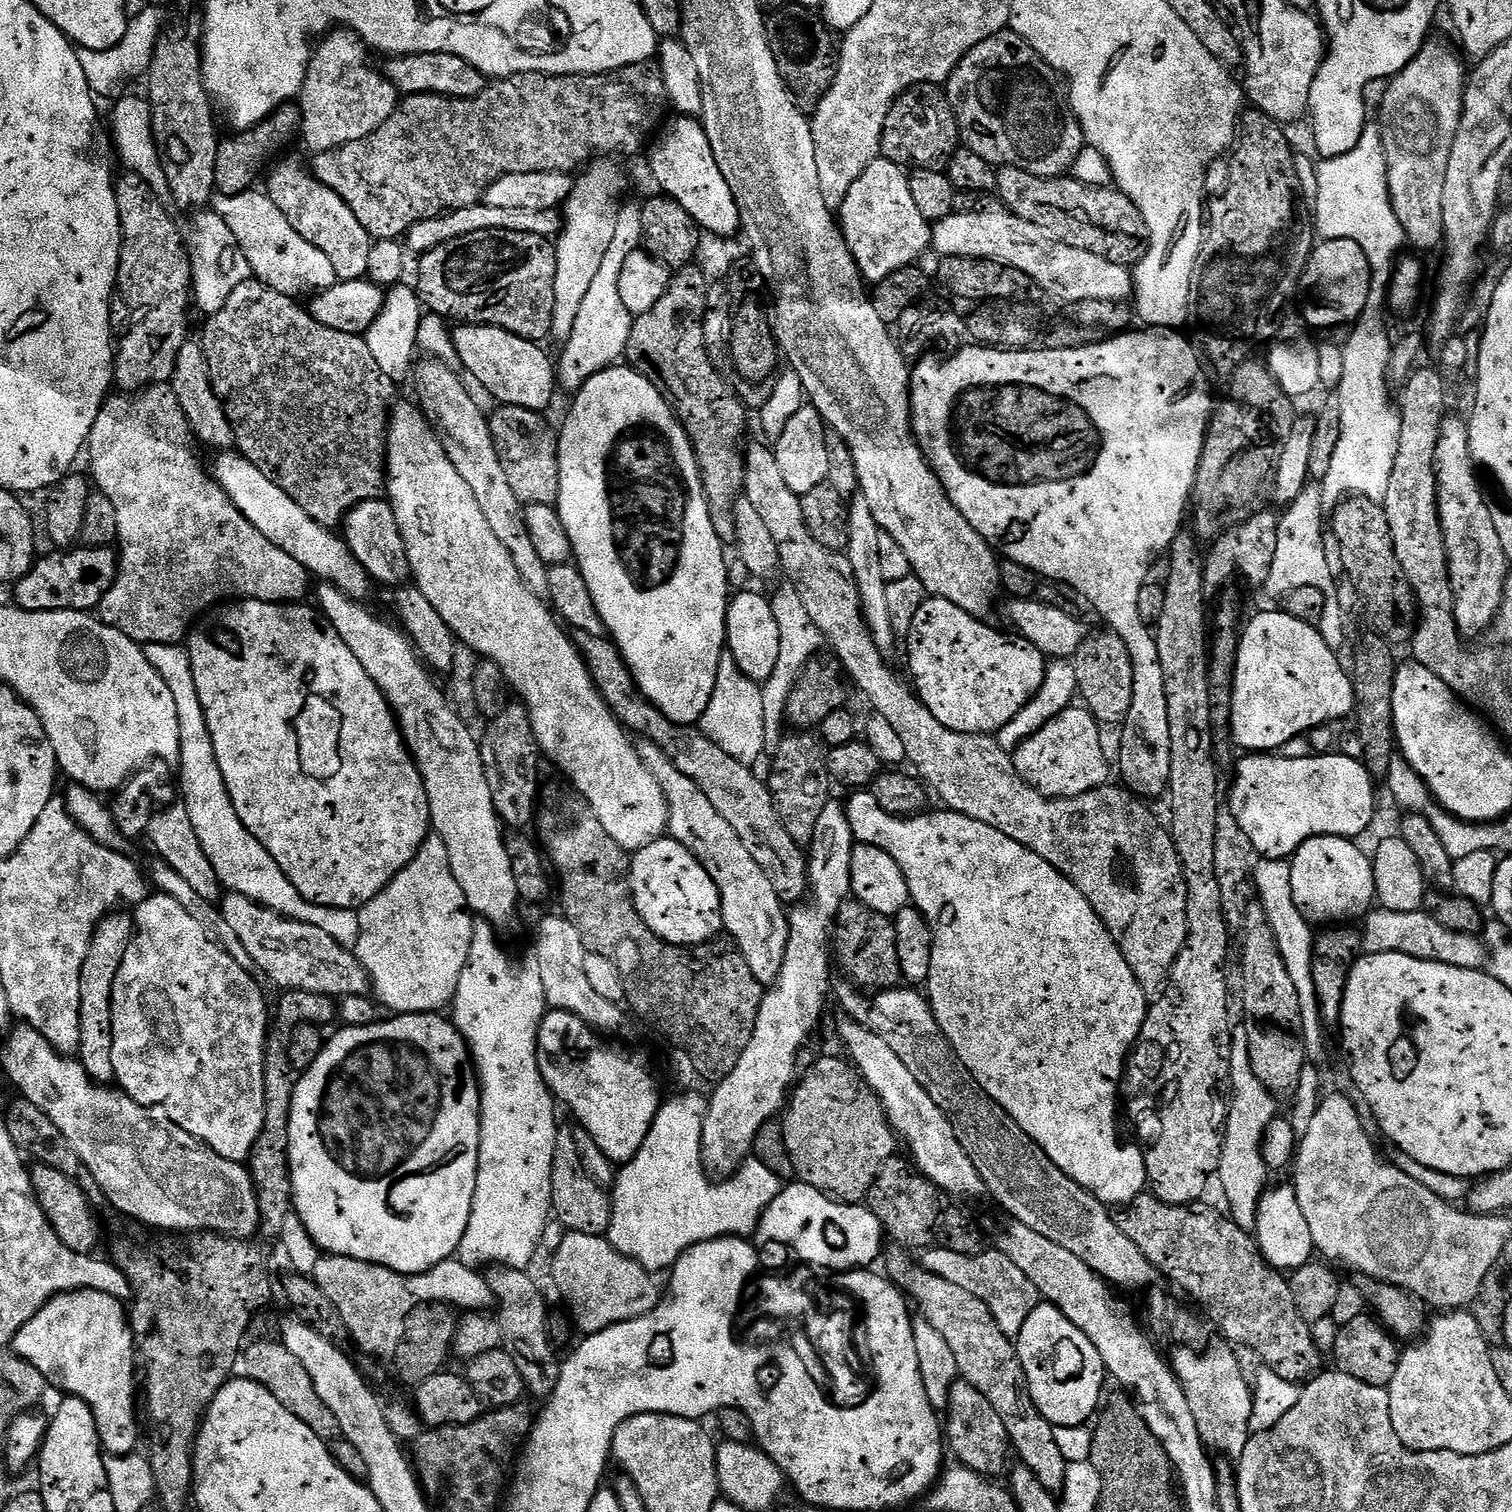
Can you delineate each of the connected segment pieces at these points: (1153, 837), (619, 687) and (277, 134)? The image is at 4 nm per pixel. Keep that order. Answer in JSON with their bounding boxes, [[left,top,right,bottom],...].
[[743,443,1188,993],[574,632,808,906],[216,102,302,196]]

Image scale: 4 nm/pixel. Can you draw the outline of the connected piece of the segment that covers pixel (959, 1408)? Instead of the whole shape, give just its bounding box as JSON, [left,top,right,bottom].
[946,1379,1010,1478]

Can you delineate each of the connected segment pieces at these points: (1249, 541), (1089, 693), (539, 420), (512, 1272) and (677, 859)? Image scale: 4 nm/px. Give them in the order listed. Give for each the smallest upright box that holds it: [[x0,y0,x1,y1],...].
[[1204,510,1278,589],[1075,630,1133,725],[488,404,560,505],[486,1266,560,1398],[628,838,724,946]]

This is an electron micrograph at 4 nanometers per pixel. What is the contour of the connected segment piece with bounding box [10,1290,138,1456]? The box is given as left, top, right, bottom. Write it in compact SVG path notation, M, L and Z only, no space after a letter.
M82 1290L81 1292L64 1292L60 1296L56 1296L54 1299L49 1300L46 1306L42 1306L42 1310L38 1310L38 1314L34 1314L34 1318L30 1318L30 1322L26 1322L26 1326L22 1326L22 1330L18 1330L18 1334L13 1338L12 1343L10 1345L11 1351L15 1352L17 1356L21 1356L23 1360L26 1362L30 1362L30 1366L34 1366L34 1370L38 1370L43 1376L46 1378L47 1383L49 1385L52 1384L56 1388L61 1388L61 1393L67 1394L69 1396L77 1396L78 1398L82 1398L82 1402L86 1402L90 1406L90 1410L94 1414L94 1418L96 1419L96 1429L98 1430L98 1434L100 1435L100 1443L102 1445L103 1451L110 1455L130 1455L137 1451L138 1446L136 1446L136 1392L138 1396L138 1368L136 1372L136 1360L138 1364L138 1352L137 1349L134 1347L134 1340L132 1344L132 1328L133 1325L130 1323L130 1316L124 1313L125 1305L121 1303L121 1301L116 1300L110 1294L102 1294L98 1290Z

